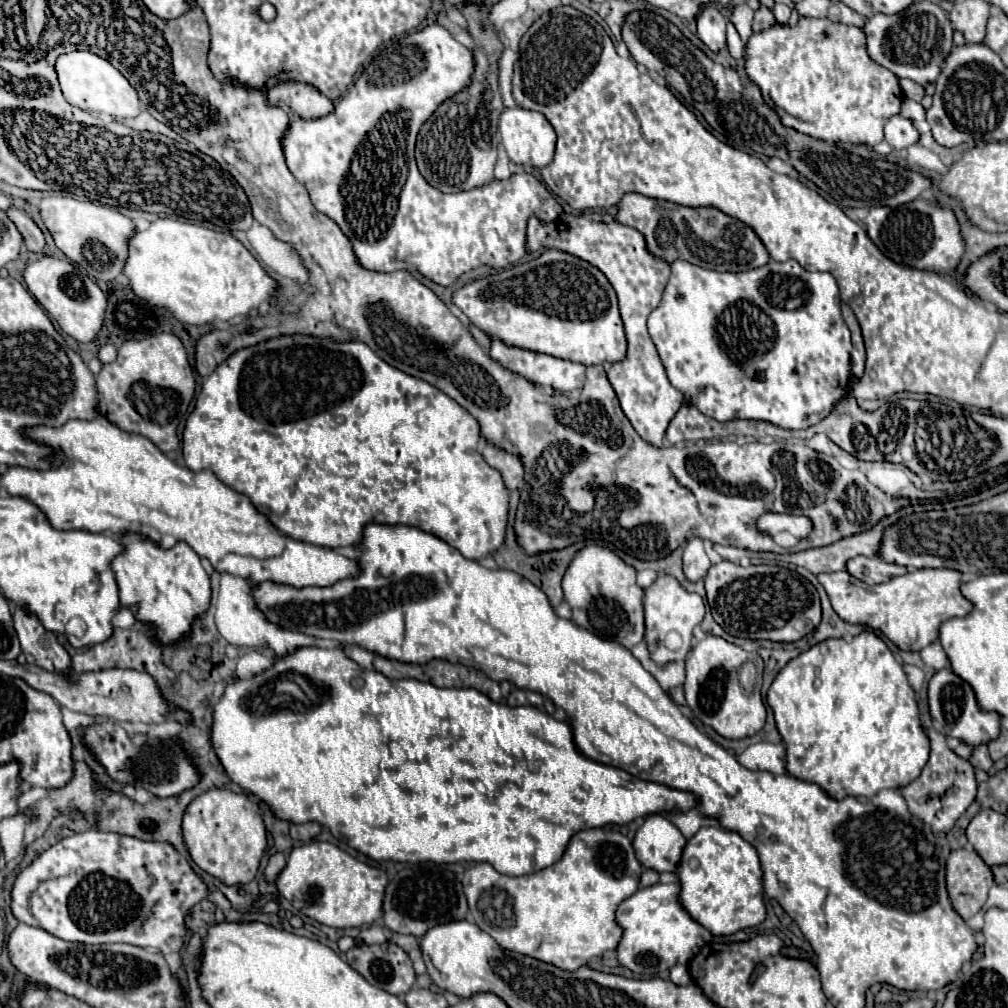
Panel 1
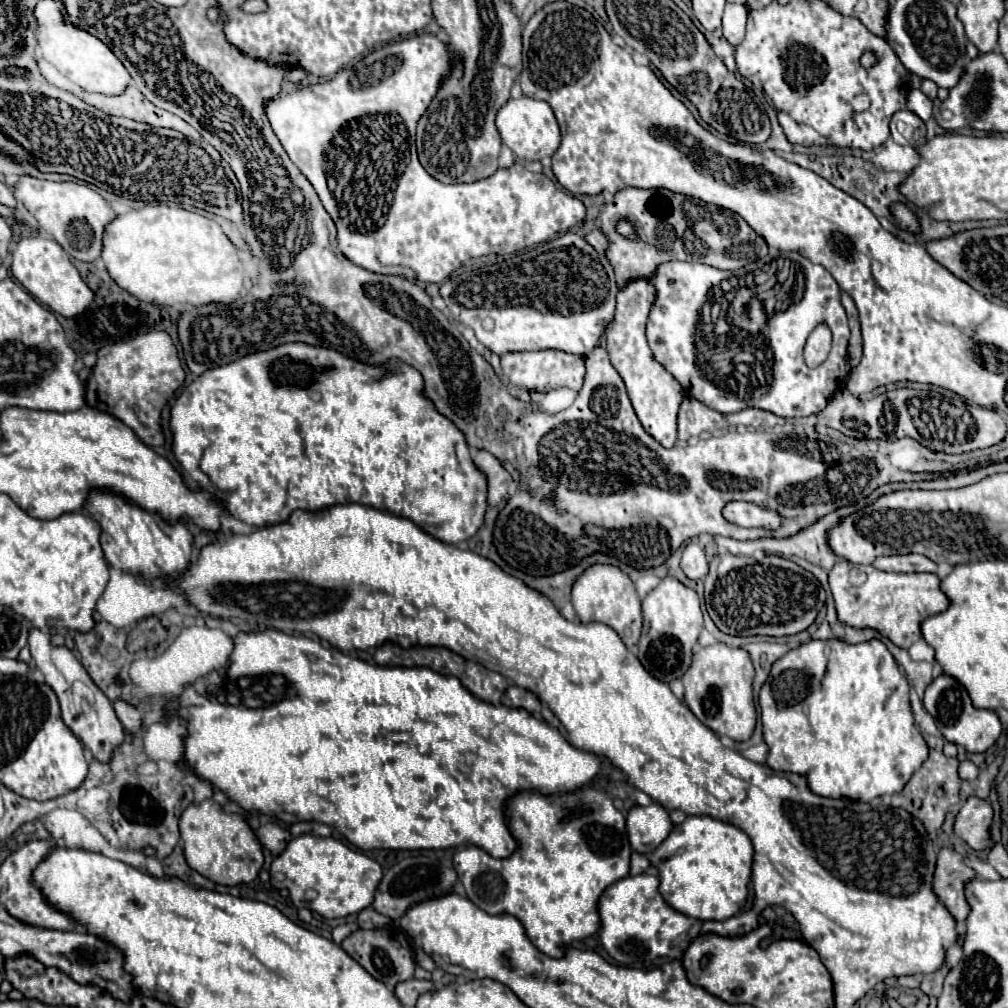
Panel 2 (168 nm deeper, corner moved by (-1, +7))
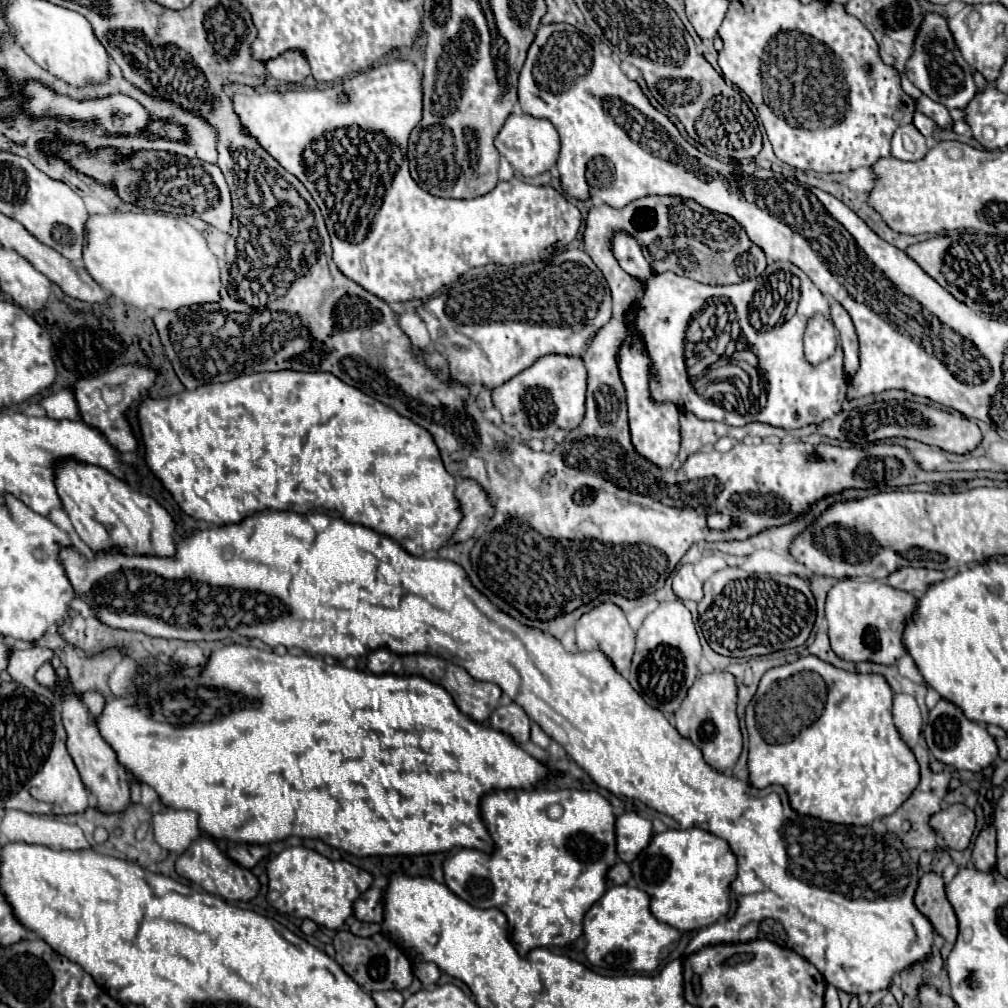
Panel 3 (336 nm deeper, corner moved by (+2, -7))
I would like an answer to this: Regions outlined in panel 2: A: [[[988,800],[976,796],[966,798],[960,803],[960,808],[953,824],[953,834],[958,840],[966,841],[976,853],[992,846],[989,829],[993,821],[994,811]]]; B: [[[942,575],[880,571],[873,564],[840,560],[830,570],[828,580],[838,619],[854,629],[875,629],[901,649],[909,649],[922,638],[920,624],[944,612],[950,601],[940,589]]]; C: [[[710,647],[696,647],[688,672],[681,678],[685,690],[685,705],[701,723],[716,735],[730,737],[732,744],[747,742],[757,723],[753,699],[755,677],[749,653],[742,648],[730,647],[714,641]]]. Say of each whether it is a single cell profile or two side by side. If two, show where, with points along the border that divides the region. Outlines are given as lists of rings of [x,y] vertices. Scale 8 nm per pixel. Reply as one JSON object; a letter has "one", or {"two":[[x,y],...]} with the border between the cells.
{"A":"one","B":"one","C":"one"}

